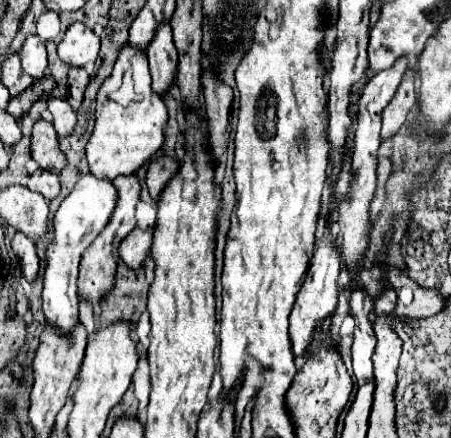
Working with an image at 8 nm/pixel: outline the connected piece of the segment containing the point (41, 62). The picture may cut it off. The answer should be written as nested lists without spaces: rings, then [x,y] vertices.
[[[29,34],[19,50],[21,66],[31,78],[43,78],[47,72],[47,50],[37,34]]]

